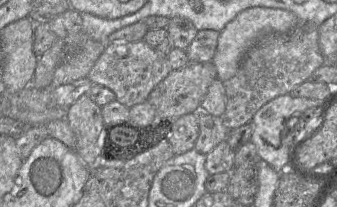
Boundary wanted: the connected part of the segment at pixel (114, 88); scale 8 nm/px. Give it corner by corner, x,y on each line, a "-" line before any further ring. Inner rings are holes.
143,40
108,44
89,70
87,78
93,85
111,90
115,101
131,108
145,102
154,87
171,72
165,57

